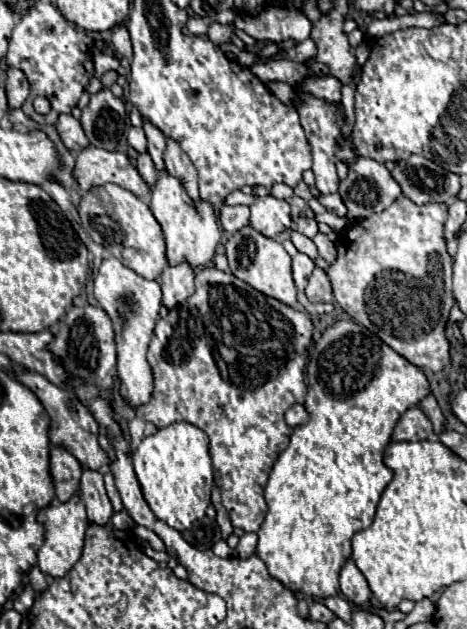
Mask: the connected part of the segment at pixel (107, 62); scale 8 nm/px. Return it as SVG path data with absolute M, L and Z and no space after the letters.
M96 54L94 56L94 66L96 66L96 76L100 78L108 70L117 70L120 67L120 62L110 54Z

